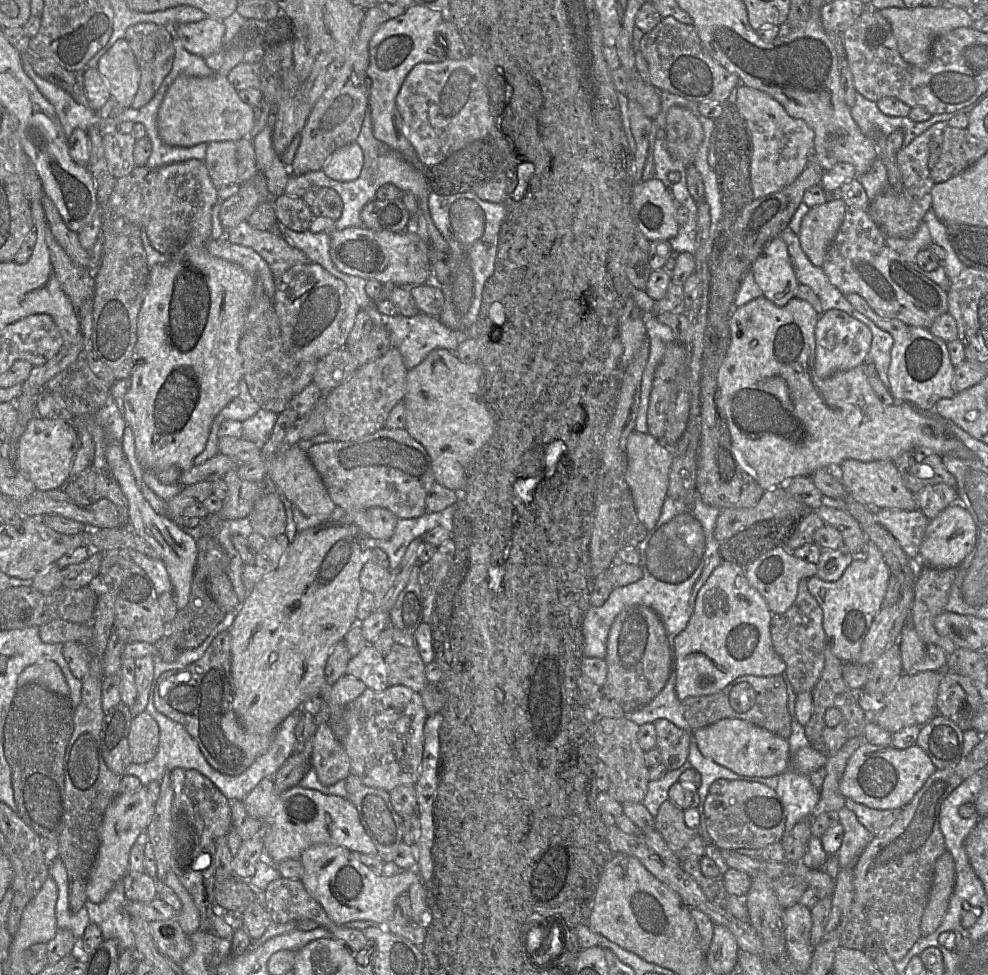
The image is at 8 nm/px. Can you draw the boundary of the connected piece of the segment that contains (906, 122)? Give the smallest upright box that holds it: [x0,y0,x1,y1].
[851,91,961,146]

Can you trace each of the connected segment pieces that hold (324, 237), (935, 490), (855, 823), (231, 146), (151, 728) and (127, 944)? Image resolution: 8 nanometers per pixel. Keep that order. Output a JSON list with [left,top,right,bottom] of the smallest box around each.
[[280,225,339,278],[916,483,959,521],[836,807,874,868],[205,141,238,187],[128,711,160,764],[85,877,135,952]]

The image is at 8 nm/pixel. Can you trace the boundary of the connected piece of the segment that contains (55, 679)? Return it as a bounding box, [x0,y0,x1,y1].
[18,661,71,697]

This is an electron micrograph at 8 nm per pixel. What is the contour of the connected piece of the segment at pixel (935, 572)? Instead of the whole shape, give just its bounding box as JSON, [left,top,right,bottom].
[910,564,958,656]

